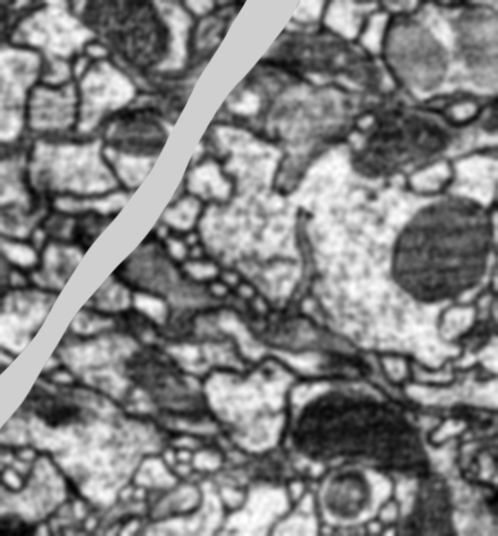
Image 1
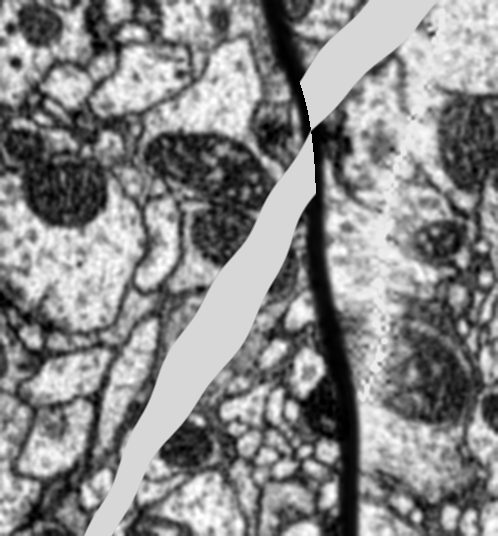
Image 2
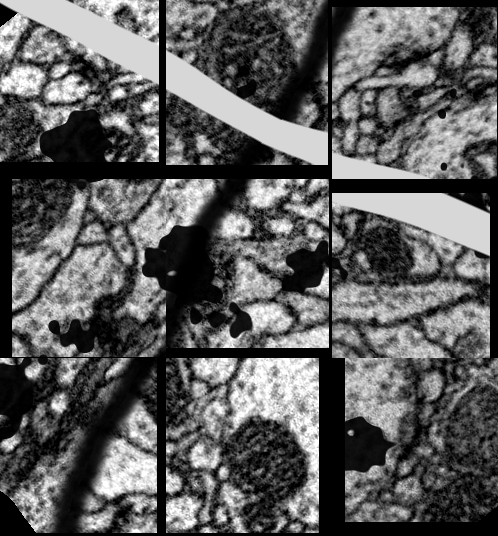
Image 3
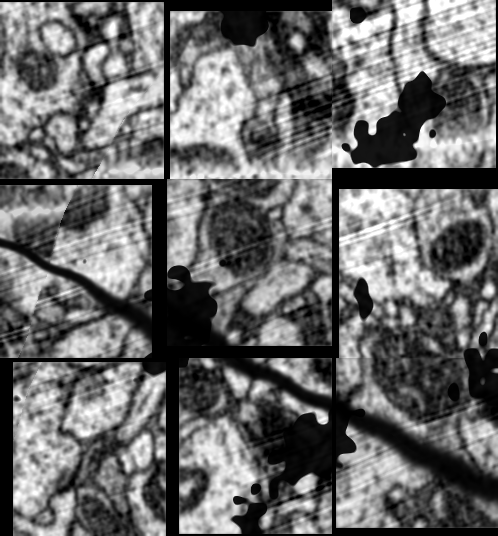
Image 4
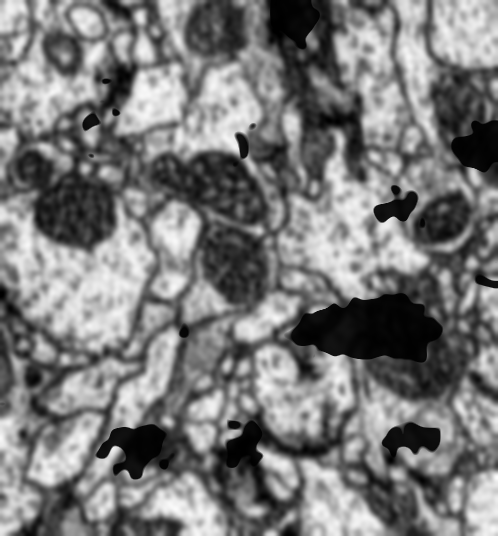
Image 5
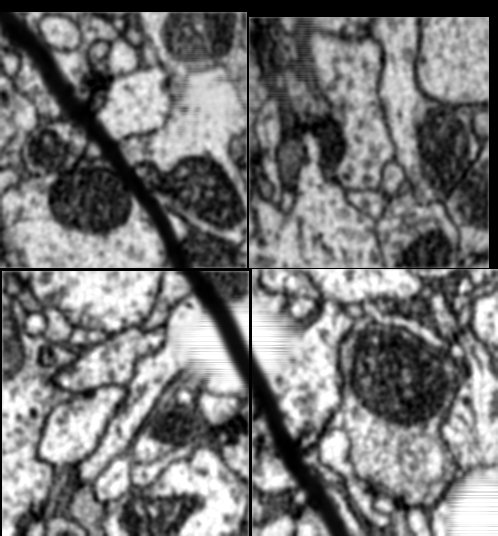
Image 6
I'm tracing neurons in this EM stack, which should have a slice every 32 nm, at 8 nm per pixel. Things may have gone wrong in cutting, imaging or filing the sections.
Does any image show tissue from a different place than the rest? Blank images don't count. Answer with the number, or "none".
1

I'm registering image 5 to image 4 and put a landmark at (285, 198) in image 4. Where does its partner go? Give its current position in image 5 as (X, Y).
(278, 227)

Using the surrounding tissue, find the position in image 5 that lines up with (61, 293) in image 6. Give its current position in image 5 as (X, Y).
(46, 316)

